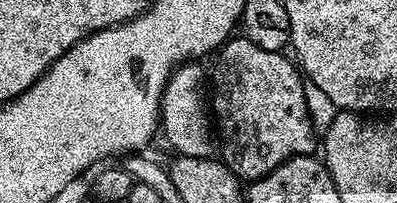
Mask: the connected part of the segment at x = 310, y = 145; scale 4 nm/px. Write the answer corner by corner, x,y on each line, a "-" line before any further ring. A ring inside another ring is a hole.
244,37
226,39
216,52
217,64
213,71
211,67
211,115
215,120
220,158
241,181
261,179
290,157
313,155
316,147
318,150
319,135
313,132
313,119
309,116
309,99
305,96
306,84
302,72
298,64
286,55
281,51
263,49

